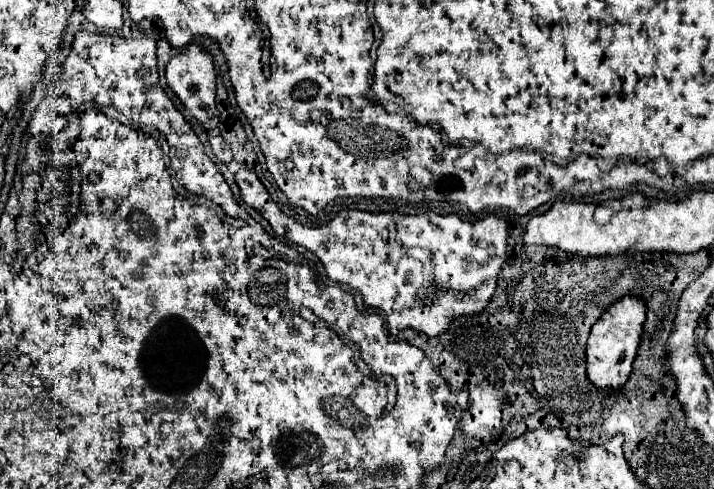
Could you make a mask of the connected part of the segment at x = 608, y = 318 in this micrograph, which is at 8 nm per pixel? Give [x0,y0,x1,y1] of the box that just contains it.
[587,298,645,388]

